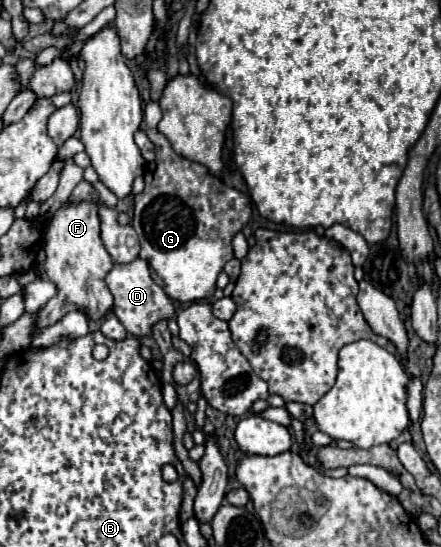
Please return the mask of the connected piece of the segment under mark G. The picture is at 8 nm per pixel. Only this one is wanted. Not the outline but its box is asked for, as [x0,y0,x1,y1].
[132,100,252,300]

